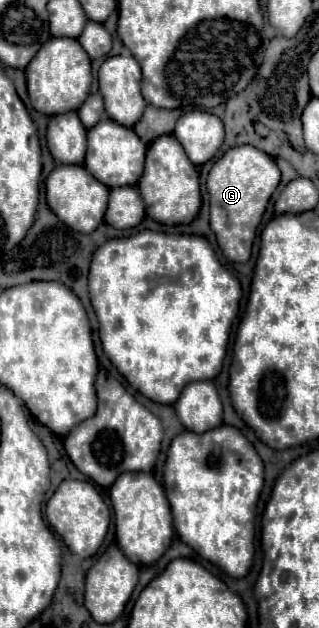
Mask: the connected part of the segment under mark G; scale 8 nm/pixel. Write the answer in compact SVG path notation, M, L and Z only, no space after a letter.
M237 145L229 149L209 171L207 191L209 191L209 211L211 211L211 229L217 237L219 249L229 261L243 263L251 257L251 247L255 239L257 225L265 213L265 207L277 189L281 179L279 167L275 161L253 149L253 145Z

